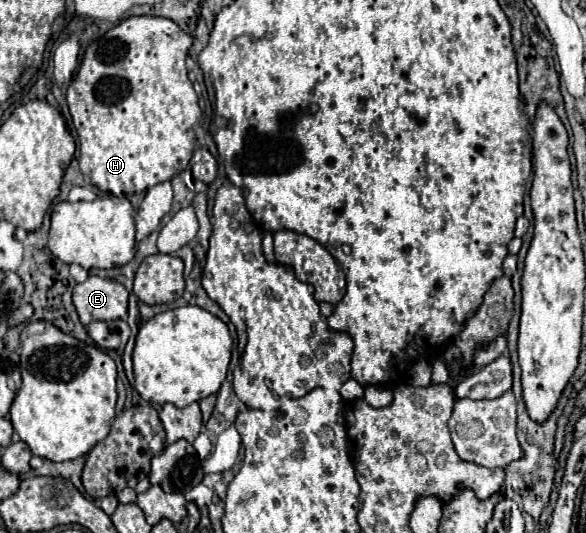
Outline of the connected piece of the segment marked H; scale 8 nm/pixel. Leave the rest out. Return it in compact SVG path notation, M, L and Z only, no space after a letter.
M131 16L89 44L79 72L67 90L67 104L79 136L79 168L93 186L113 196L145 192L183 172L195 148L195 126L201 118L197 94L187 76L185 58L193 38L173 20Z

